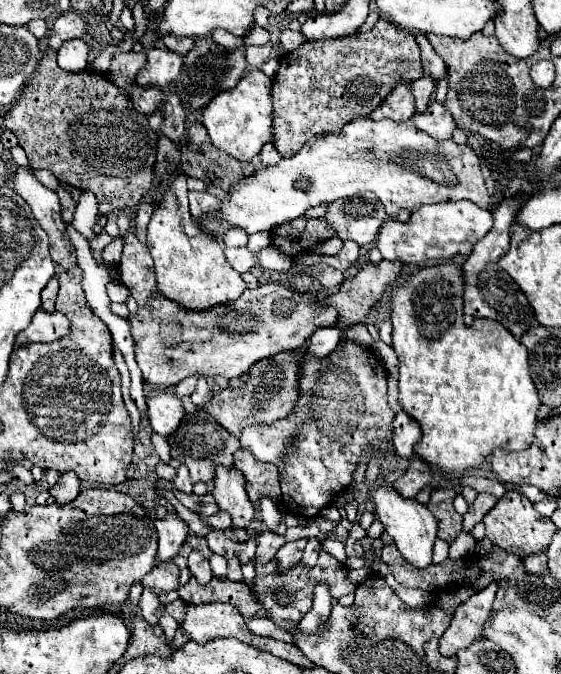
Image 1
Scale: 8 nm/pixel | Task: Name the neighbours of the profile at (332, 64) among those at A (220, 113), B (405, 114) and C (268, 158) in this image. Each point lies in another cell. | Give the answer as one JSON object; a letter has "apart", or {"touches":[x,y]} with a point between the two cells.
{"A":{"touches":[272,110]},"B":{"touches":[388,95]},"C":{"touches":[276,149]}}

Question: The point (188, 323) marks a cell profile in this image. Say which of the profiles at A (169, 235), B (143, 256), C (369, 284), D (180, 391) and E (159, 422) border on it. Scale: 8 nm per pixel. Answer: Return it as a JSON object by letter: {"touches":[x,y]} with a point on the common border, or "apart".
{"A":{"touches":[202,309]},"B":{"touches":[149,300]},"C":{"touches":[332,308]},"D":{"touches":[182,380]},"E":{"touches":[162,389]}}

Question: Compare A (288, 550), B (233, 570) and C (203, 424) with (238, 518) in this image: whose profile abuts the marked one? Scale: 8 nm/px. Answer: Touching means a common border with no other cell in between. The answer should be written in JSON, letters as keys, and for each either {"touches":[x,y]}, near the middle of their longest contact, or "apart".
{"A":"apart","B":"apart","C":{"touches":[221,466]}}

